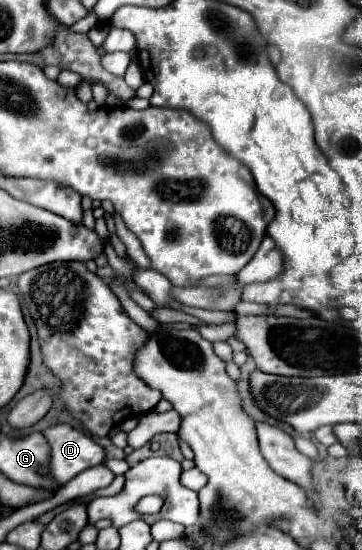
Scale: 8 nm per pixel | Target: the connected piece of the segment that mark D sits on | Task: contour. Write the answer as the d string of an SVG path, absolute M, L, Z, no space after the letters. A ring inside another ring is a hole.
M56 424L42 430L42 434L50 446L50 476L54 476L58 488L80 472L104 464L105 450L84 430Z

